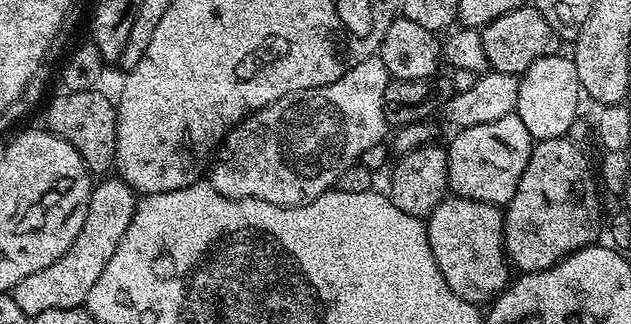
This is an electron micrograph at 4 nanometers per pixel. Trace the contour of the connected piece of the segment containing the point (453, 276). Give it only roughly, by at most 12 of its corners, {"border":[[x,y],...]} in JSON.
{"border":[[447,198],[425,221],[452,291],[482,306],[512,268],[499,205]]}

